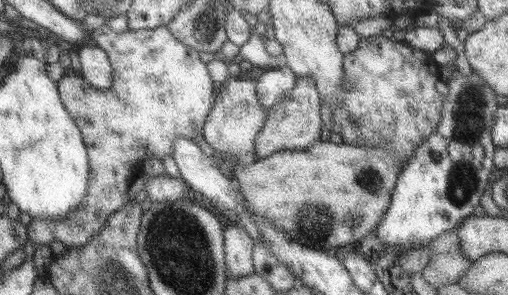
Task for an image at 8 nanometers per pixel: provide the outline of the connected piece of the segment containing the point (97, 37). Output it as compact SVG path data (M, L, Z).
M104 24L87 32L108 53L114 69L111 87L97 89L68 71L67 77L59 78L57 83L61 83L60 97L65 99L65 107L81 123L91 164L89 191L84 203L68 219L32 219L27 227L28 239L37 246L49 246L53 241L61 241L66 247L89 243L106 227L109 217L129 202L127 179L137 167L137 159L172 156L176 137L194 141L195 130L205 125L218 94L199 52L178 40L168 26L118 33Z

